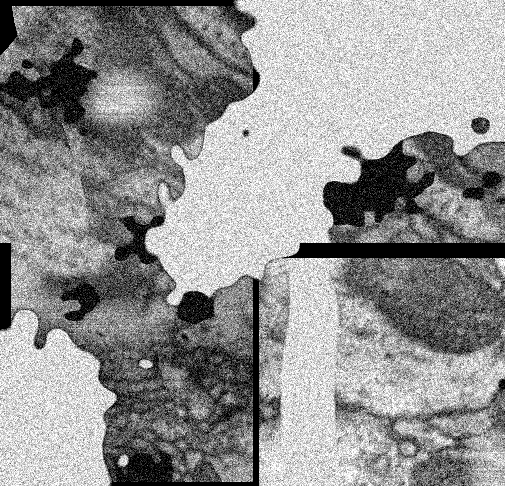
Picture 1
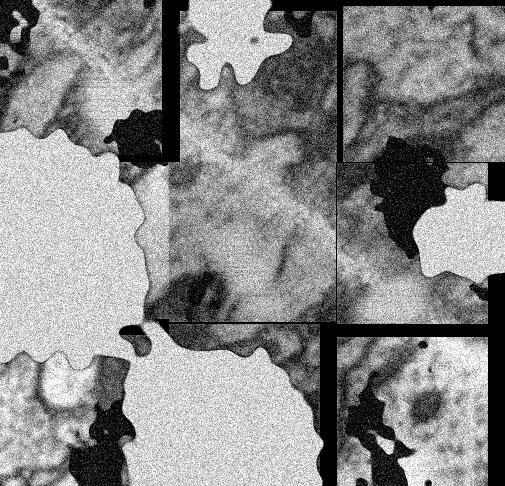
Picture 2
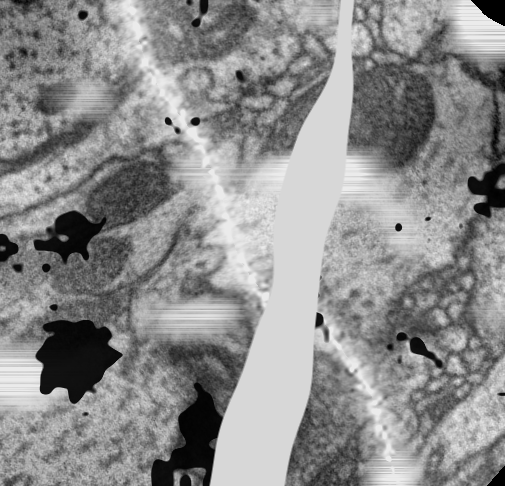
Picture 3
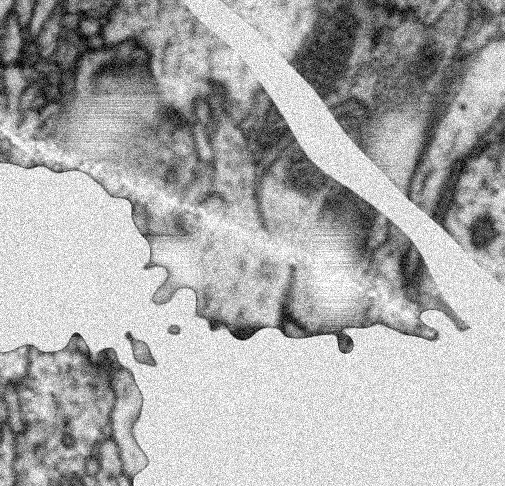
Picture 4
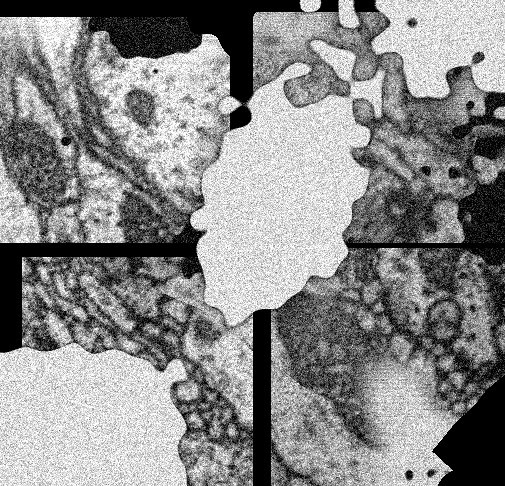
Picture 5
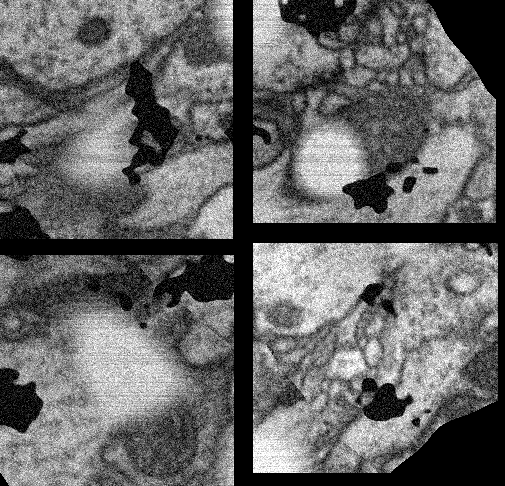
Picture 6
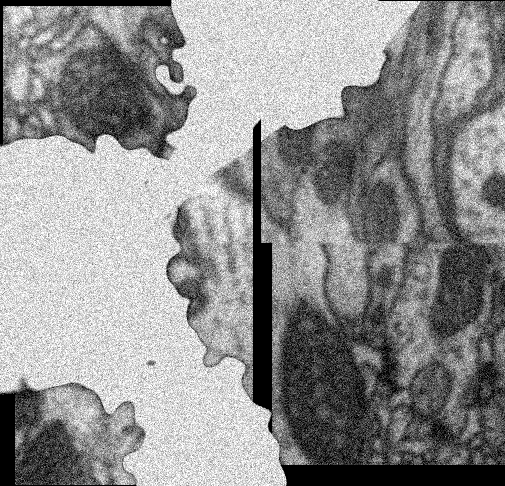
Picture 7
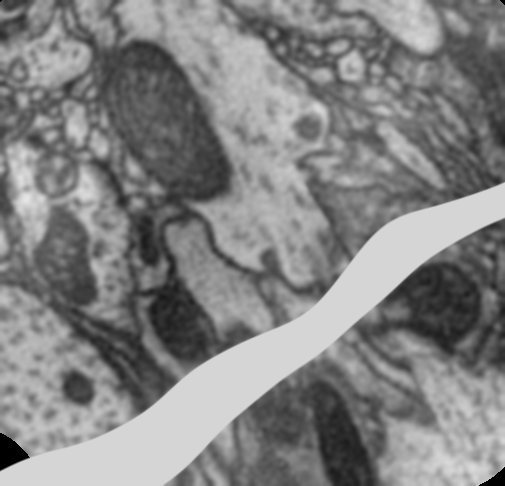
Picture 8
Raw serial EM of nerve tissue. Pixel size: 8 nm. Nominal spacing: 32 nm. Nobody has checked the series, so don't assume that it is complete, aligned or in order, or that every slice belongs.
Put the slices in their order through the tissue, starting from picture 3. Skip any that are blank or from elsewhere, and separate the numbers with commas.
3, 1, 4, 5, 8, 6, 7, 2

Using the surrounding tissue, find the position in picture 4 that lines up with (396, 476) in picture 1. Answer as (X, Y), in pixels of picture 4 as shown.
(61, 460)

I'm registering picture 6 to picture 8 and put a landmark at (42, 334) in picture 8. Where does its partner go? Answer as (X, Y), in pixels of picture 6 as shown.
(159, 5)

